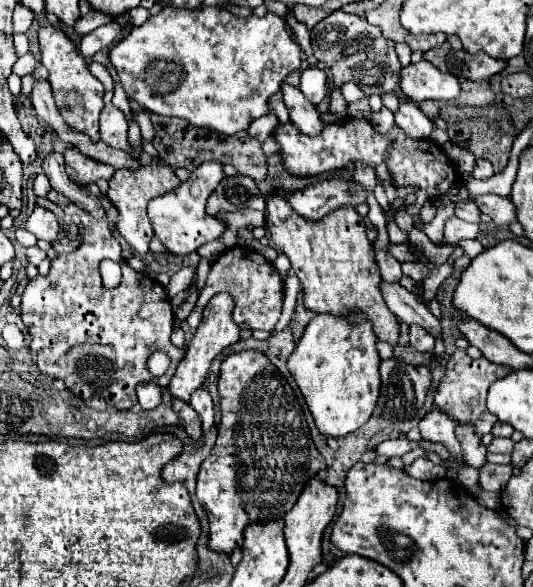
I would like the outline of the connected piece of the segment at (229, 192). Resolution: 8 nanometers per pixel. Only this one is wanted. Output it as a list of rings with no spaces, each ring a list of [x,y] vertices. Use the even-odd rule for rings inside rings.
[[[231,175],[223,177],[219,187],[207,199],[207,213],[217,215],[219,211],[243,211],[243,209],[265,209],[265,199],[251,177]]]

